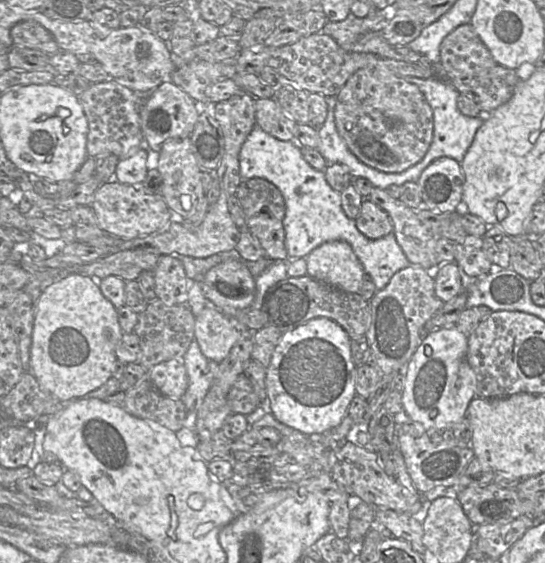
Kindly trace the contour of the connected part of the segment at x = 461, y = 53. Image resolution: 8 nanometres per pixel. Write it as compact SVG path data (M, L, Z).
M472 24L460 25L444 38L440 63L450 82L472 79L497 64Z

